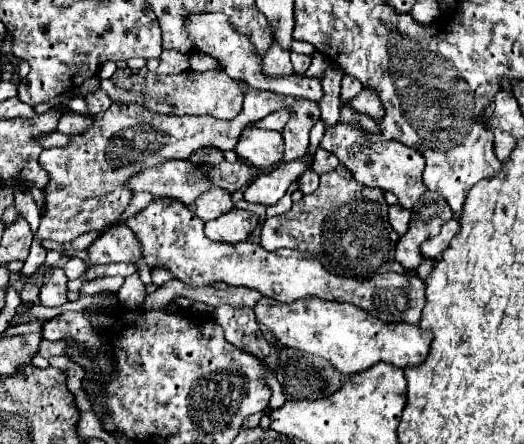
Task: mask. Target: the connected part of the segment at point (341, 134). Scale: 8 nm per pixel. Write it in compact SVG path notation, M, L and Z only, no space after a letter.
M338 122L326 128L320 146L338 156L338 160L350 168L354 178L364 186L378 186L382 190L390 190L398 196L398 204L404 208L412 208L412 204L424 194L428 188L422 182L424 158L420 152L408 148L398 140L386 142L368 142L366 134L360 134L360 128L352 122Z

